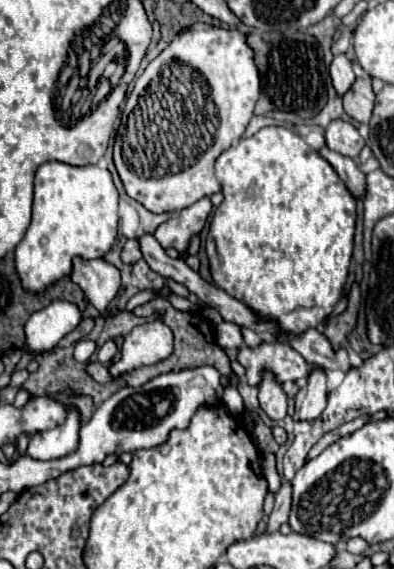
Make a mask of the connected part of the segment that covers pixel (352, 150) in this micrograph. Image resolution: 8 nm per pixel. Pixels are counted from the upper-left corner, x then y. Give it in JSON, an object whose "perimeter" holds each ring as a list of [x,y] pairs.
{"perimeter":[[[333,120],[327,126],[325,138],[327,138],[327,146],[331,150],[335,150],[343,156],[349,156],[349,158],[357,158],[365,146],[365,140],[361,138],[359,130],[353,124],[343,122],[343,120]]]}

